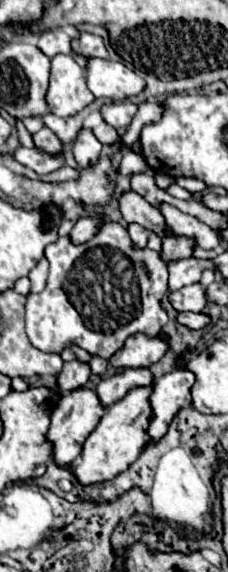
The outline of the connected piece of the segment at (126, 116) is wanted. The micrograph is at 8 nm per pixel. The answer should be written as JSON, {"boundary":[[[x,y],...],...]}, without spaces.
{"boundary":[[[121,101],[121,103],[109,103],[109,105],[103,105],[99,109],[101,117],[105,123],[109,123],[111,127],[115,129],[123,129],[131,123],[133,115],[137,113],[137,105],[135,103],[129,103],[129,101]]]}

